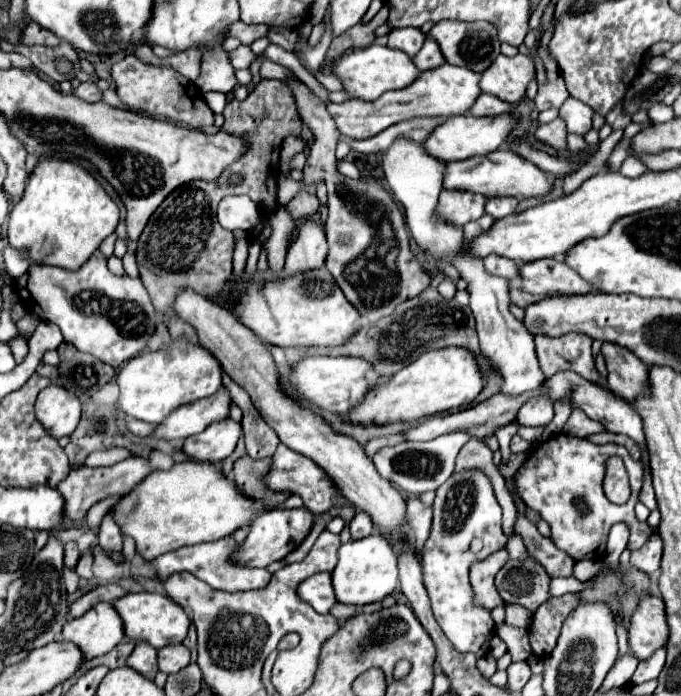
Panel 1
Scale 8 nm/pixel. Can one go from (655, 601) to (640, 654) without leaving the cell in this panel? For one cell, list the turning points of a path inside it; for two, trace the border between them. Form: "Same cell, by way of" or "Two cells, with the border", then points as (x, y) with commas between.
Same cell, by way of (638, 649)

